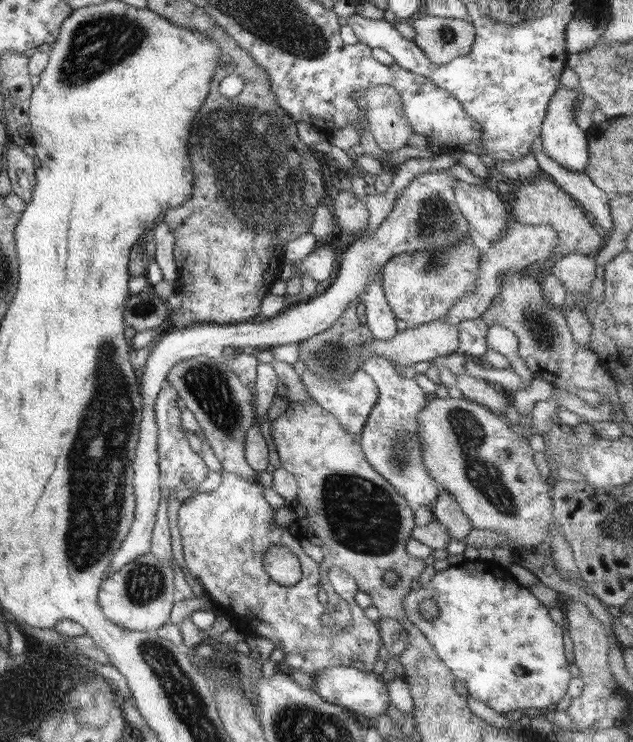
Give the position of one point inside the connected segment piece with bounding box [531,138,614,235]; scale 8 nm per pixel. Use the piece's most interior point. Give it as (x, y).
(578, 185)

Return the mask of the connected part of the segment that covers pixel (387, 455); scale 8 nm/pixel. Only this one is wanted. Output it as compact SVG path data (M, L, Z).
M382 356L368 358L362 369L374 379L379 390L379 398L370 412L364 429L359 436L359 446L366 461L390 485L395 486L413 506L431 506L437 500L440 485L427 474L423 462L422 444L419 438L419 415L428 405L432 395L426 394L416 383L415 372L399 369Z

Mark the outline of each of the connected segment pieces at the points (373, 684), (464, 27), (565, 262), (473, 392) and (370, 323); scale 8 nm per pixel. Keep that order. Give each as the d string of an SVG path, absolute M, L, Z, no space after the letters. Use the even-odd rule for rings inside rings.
M332 666L320 669L314 677L313 691L330 704L338 705L355 713L356 715L367 716L373 721L381 713L388 712L390 707L390 696L388 696L387 684L383 682L376 672L362 672L362 670L348 666Z
M417 16L410 21L417 31L412 39L433 64L444 66L469 54L476 38L474 25L460 18Z
M572 252L555 258L552 274L562 280L567 292L576 292L583 305L591 299L589 293L596 278L596 265L595 257Z
M468 373L456 375L456 387L466 399L488 408L491 412L504 416L505 409L511 405L511 397L498 392L494 384Z
M376 277L374 281L370 279L360 302L366 306L365 325L370 329L374 339L388 340L398 333L397 318L386 301L381 277Z

